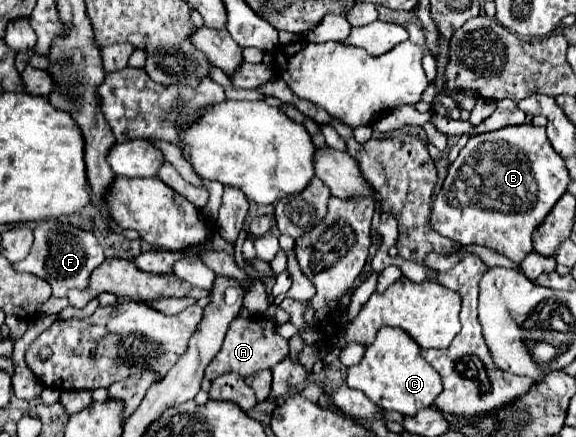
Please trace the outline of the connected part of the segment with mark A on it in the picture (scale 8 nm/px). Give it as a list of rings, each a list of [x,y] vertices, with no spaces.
[[[237,317],[231,323],[231,327],[229,327],[229,331],[225,335],[225,341],[223,341],[221,351],[207,365],[205,379],[213,381],[213,379],[217,379],[223,373],[239,373],[243,377],[249,377],[249,375],[255,375],[255,373],[259,373],[263,369],[275,367],[287,355],[289,355],[287,341],[273,331],[273,323],[269,319],[265,319],[265,317],[249,317],[249,319]]]

